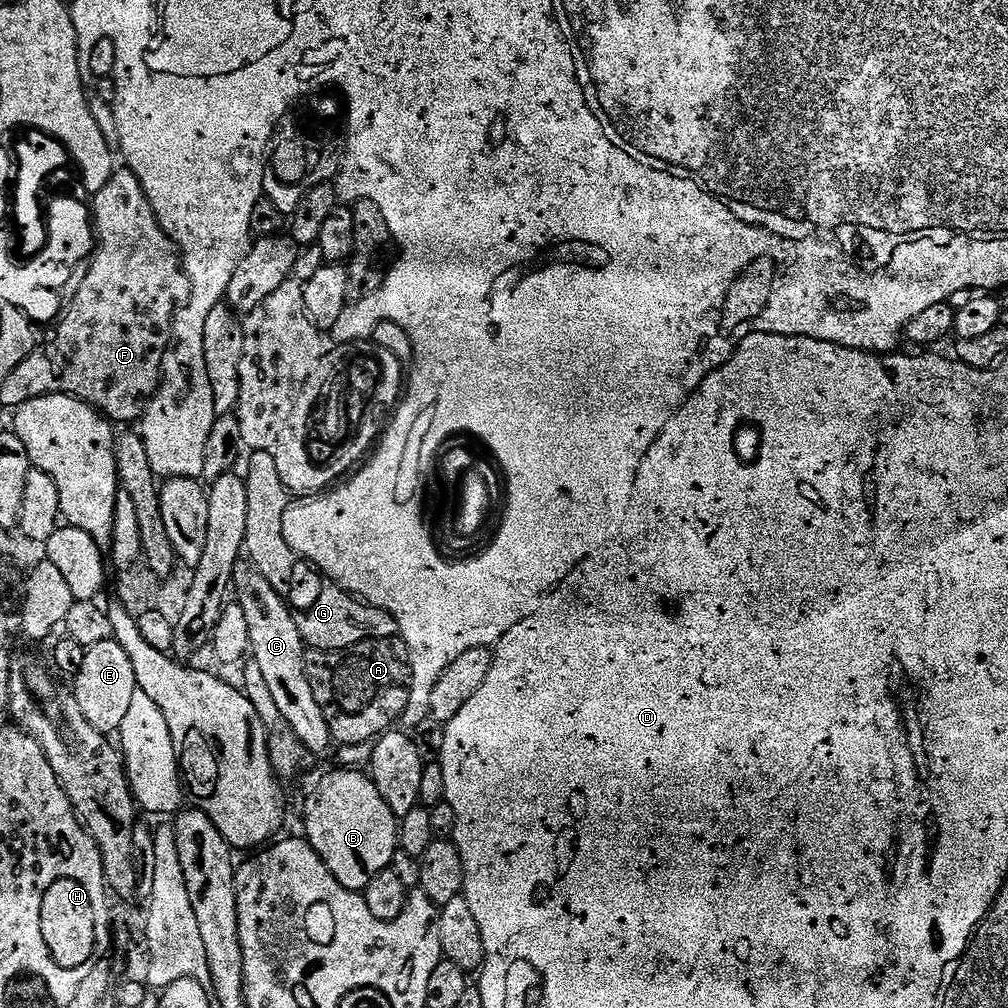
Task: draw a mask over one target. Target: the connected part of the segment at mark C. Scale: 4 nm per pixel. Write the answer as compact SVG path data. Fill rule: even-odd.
M240 562L236 565L234 577L235 603L242 606L242 611L246 613L246 622L250 629L250 660L251 663L262 670L262 679L266 681L266 687L270 690L274 703L278 705L278 714L281 721L286 725L287 731L299 740L305 753L316 756L324 756L328 752L328 747L333 747L334 741L330 734L330 726L326 726L326 718L322 718L322 706L314 699L314 690L310 690L310 682L306 678L306 662L304 654L306 645L298 626L292 617L292 611L288 608L288 603L276 593L274 586L264 575L258 571L251 563Z

